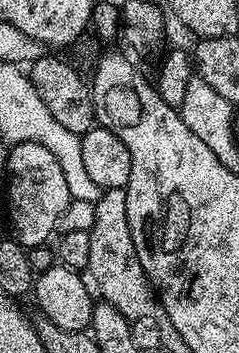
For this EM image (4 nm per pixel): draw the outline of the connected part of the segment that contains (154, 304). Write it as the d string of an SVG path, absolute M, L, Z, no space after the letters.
M125 189L104 190L95 203L95 223L88 232L91 239L87 273L98 293L130 322L147 319L159 313L159 302L146 273L135 254L134 240L129 227L129 196Z

